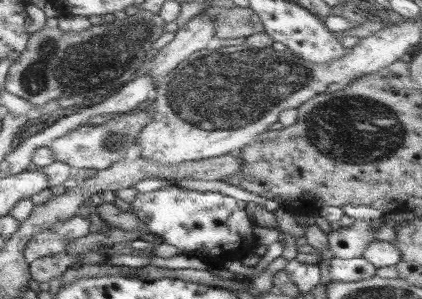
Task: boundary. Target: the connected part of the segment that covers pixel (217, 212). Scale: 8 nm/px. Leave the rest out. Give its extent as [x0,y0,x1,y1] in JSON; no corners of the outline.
[129,186,256,263]

